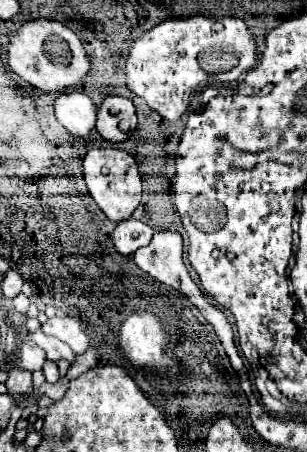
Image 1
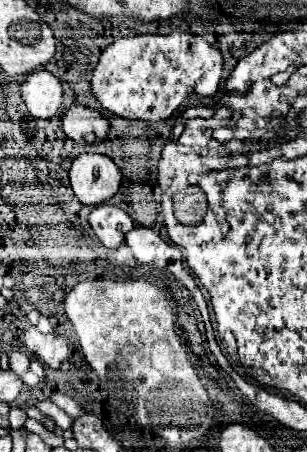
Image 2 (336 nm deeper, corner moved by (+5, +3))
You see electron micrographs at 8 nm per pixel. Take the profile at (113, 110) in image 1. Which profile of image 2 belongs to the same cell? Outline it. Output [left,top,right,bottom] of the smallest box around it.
[61,104,109,144]

